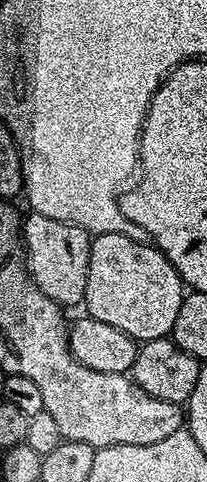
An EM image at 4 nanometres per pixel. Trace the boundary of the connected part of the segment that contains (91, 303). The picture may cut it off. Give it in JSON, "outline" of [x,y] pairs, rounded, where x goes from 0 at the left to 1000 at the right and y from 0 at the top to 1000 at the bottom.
{"outline":[[[478,483],[435,498],[440,537],[420,562],[420,604],[401,627],[425,656],[478,662],[478,670],[517,670],[531,678],[575,678],[618,699],[667,712],[744,707],[773,699],[816,699],[845,678],[845,660],[865,656],[865,637],[903,606],[845,554],[754,508],[696,508],[652,496],[614,496],[614,488],[570,483]]]}

